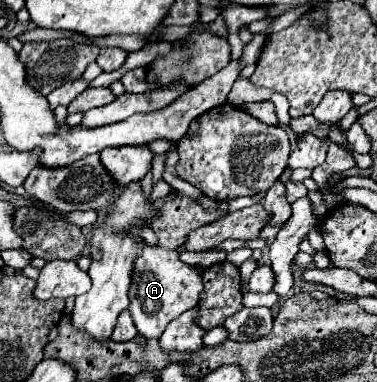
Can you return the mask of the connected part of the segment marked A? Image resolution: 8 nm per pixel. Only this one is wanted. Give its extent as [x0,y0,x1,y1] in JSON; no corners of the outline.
[130,246,202,338]

